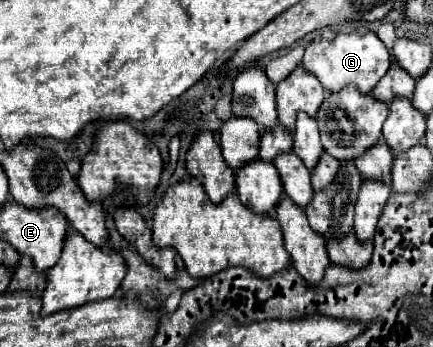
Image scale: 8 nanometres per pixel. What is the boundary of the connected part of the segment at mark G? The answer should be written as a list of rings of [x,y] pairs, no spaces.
[[[339,33],[333,41],[311,43],[305,49],[301,65],[305,71],[315,75],[327,91],[341,91],[347,83],[353,83],[361,93],[369,95],[381,77],[389,71],[391,53],[375,33]]]

